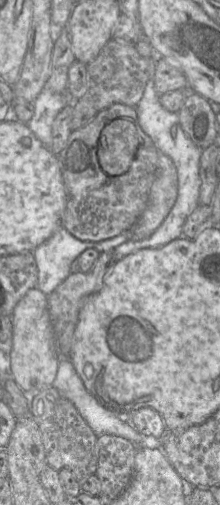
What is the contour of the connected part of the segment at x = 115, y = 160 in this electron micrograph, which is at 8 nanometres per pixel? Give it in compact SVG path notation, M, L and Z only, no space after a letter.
M117 118L102 130L97 157L101 169L109 176L126 173L138 150L135 125L127 118Z

